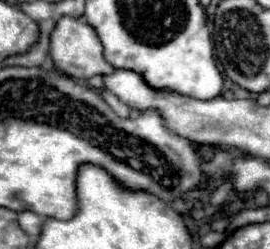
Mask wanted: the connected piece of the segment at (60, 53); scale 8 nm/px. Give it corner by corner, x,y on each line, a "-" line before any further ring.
61,17
55,23
49,35
49,55
61,73
79,81
87,81
93,75
113,73
113,67
103,61
103,47
99,45
99,37
95,37
95,31
91,25
87,25
85,17

